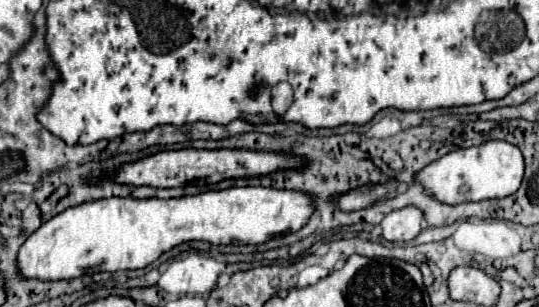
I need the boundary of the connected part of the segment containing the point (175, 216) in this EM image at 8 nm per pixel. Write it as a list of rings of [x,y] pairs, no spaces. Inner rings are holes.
[[[231,187],[223,191],[207,191],[181,199],[99,199],[71,207],[51,221],[43,223],[19,249],[17,267],[23,279],[59,281],[75,279],[87,273],[119,271],[119,269],[143,269],[151,265],[161,253],[187,241],[207,241],[213,245],[257,245],[277,235],[295,233],[315,213],[315,197],[303,191],[267,189],[267,187]]]

